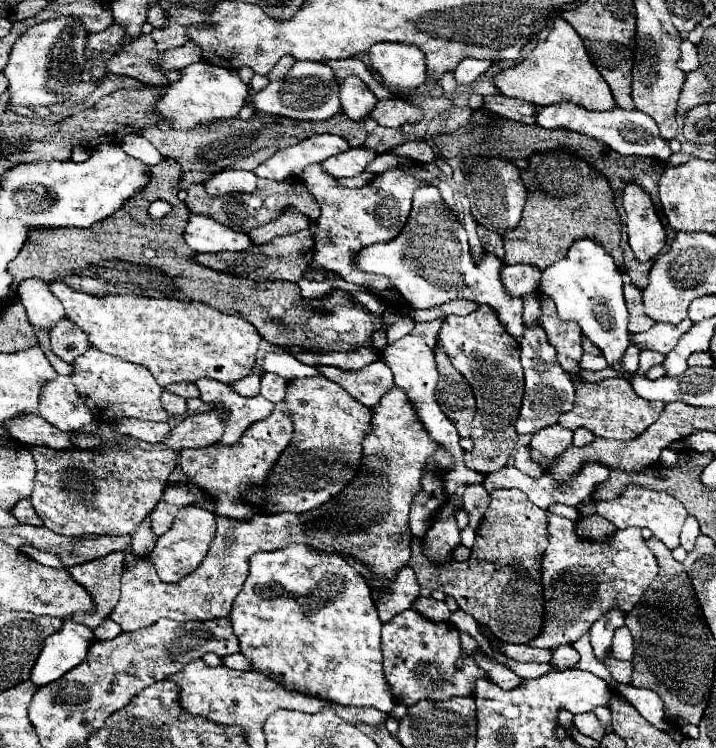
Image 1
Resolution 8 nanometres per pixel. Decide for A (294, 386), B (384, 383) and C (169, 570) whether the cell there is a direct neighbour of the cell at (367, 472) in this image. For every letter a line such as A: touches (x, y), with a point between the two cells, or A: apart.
A: touches (343, 488)
B: touches (383, 396)
C: touches (193, 570)

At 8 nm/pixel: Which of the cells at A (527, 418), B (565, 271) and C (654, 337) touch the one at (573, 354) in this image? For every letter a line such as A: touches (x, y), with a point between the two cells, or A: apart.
A: touches (551, 343)
B: touches (559, 316)
C: apart

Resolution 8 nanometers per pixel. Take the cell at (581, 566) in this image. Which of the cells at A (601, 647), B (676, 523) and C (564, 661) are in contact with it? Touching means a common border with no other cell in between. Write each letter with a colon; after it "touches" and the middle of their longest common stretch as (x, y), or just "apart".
A: touches (606, 615)
B: touches (630, 527)
C: touches (562, 645)

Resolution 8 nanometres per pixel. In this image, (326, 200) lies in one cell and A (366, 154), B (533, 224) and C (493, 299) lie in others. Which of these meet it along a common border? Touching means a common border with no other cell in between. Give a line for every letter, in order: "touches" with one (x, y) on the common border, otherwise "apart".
A: touches (326, 173)
B: apart
C: touches (386, 241)

